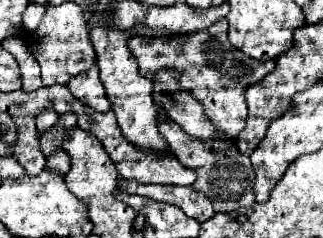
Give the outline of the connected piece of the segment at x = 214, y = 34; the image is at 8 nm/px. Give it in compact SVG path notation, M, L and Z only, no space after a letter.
M221 18L209 30L193 32L193 34L181 34L181 36L171 36L171 38L141 38L141 36L131 36L127 42L129 50L139 62L141 76L149 80L157 80L157 70L161 68L171 68L177 74L179 86L191 94L197 102L205 106L205 116L211 120L211 124L223 132L229 138L235 138L247 118L247 104L243 96L243 88L247 84L263 80L273 68L275 62L257 62L239 50L233 50L229 46L227 38L227 20Z

